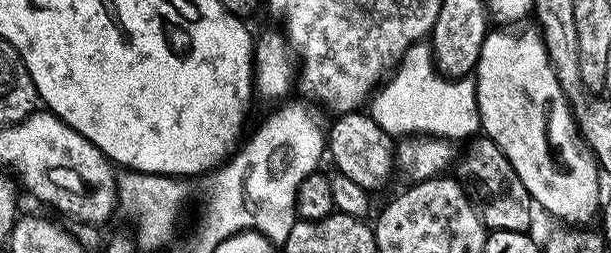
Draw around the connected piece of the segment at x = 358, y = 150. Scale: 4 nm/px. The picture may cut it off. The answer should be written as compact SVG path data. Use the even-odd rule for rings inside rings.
M366 111L344 113L333 120L328 125L328 157L334 160L333 168L348 175L352 183L360 183L367 191L388 184L390 176L396 173L396 145L390 134L383 131Z

